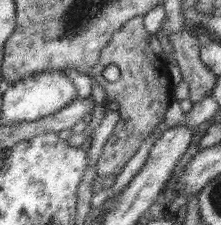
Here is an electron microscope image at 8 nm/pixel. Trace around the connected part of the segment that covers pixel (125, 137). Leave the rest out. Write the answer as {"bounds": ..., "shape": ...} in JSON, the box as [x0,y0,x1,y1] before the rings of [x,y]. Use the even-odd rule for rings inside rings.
{"bounds":[85,17,174,177],"shape":[[[135,17],[127,21],[110,40],[110,43],[101,51],[98,63],[85,74],[92,83],[98,83],[105,91],[107,107],[116,107],[120,113],[119,121],[114,127],[109,141],[103,147],[103,153],[96,163],[96,172],[101,177],[117,176],[124,165],[141,147],[142,143],[153,135],[171,102],[174,86],[167,67],[167,62],[153,53],[149,38],[151,34],[144,25],[144,17]],[[114,65],[121,71],[119,81],[110,83],[103,77],[107,66]]]}

